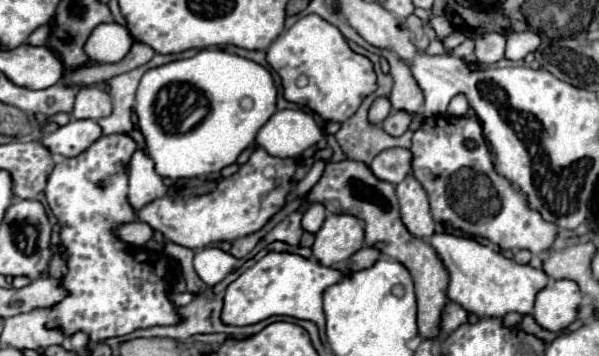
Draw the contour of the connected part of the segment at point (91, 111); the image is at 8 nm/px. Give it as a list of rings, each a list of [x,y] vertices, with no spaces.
[[[83,87],[77,93],[77,101],[73,107],[75,119],[101,119],[111,115],[111,97],[105,89],[99,87]]]

